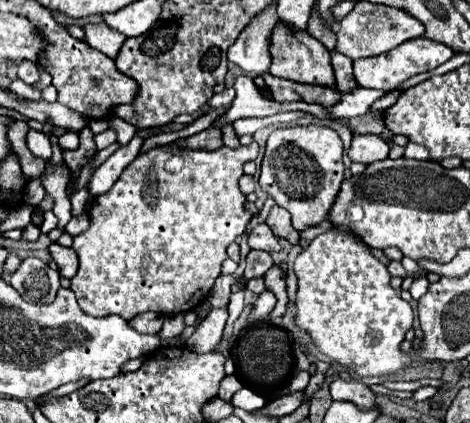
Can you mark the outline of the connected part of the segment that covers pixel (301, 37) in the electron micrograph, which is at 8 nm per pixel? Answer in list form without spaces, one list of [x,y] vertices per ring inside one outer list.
[[[278,23],[274,33],[272,33],[270,53],[272,53],[270,75],[282,77],[282,79],[288,79],[288,81],[296,81],[296,83],[306,83],[306,85],[336,87],[336,79],[334,79],[334,71],[332,71],[332,63],[330,63],[330,53],[308,31],[292,33],[286,25]]]

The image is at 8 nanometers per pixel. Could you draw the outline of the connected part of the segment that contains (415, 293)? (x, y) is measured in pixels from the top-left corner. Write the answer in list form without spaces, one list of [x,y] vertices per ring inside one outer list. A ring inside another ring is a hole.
[[[426,277],[414,279],[414,283],[412,283],[412,287],[410,287],[410,295],[412,295],[412,299],[418,301],[426,291],[428,291],[428,279],[426,279]]]

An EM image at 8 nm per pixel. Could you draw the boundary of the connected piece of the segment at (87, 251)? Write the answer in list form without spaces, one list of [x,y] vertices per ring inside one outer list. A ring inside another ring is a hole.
[[[176,143],[154,147],[140,153],[126,165],[118,181],[102,195],[94,197],[90,229],[74,237],[72,249],[78,255],[78,271],[70,279],[70,289],[76,293],[78,305],[92,317],[120,315],[130,321],[140,313],[156,311],[160,315],[186,313],[200,305],[214,281],[220,277],[220,265],[226,259],[226,247],[244,233],[252,219],[246,209],[246,195],[238,189],[246,161],[254,161],[258,143],[230,149],[222,145],[216,151],[184,149]]]

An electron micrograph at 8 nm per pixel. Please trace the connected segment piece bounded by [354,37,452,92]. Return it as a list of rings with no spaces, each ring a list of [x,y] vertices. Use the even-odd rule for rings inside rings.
[[[416,37],[410,41],[404,41],[402,45],[394,47],[388,53],[380,53],[374,57],[366,57],[366,59],[356,59],[354,61],[354,77],[362,87],[370,87],[388,92],[390,89],[396,89],[402,81],[418,75],[418,73],[426,73],[436,69],[438,65],[446,63],[452,57],[450,49],[444,49],[444,45],[436,43],[436,41],[428,41],[426,37]]]

